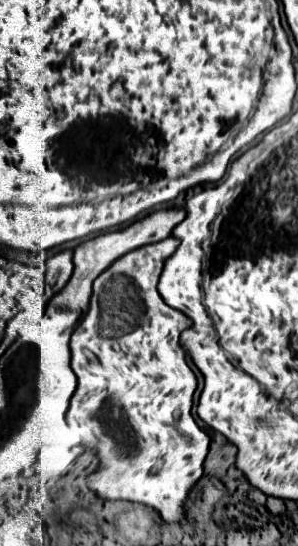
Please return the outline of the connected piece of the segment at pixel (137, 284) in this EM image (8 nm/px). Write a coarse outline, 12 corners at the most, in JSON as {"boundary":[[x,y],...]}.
{"boundary":[[180,241],[94,281],[66,423],[102,499],[182,519],[210,437],[190,321],[156,289]]}

